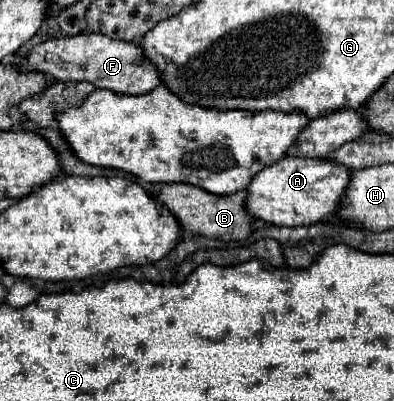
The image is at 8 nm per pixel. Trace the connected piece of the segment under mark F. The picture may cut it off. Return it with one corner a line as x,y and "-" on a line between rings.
81,33
73,37
47,39
35,45
19,63
21,71
39,71
55,81
87,81
97,89
107,89
119,95
141,95
161,85
159,71
143,57
135,43
121,43
97,33

